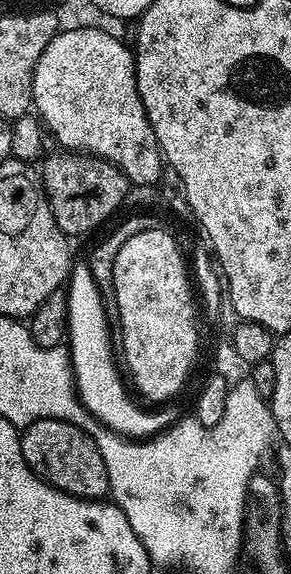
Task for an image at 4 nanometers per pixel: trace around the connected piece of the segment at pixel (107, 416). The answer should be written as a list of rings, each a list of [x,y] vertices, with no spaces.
[[[85,264],[74,265],[71,277],[67,282],[69,296],[69,332],[67,346],[71,351],[73,373],[81,403],[89,409],[101,422],[118,434],[124,434],[133,440],[141,440],[152,436],[178,421],[179,414],[169,408],[161,408],[158,414],[148,414],[140,410],[129,399],[125,386],[121,383],[119,369],[113,358],[113,350],[109,345],[109,328],[105,322],[104,304],[97,291],[95,280]]]

